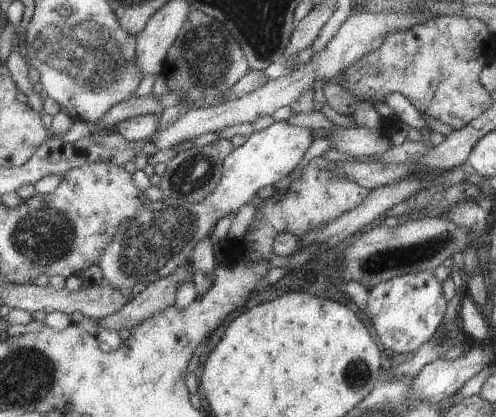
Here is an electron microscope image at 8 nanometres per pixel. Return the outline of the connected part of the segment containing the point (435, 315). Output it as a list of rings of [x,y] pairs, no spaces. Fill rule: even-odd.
[[[431,270],[403,274],[375,284],[367,291],[365,313],[373,331],[384,348],[393,353],[412,354],[437,331],[443,321],[445,303],[441,285],[433,279]]]

